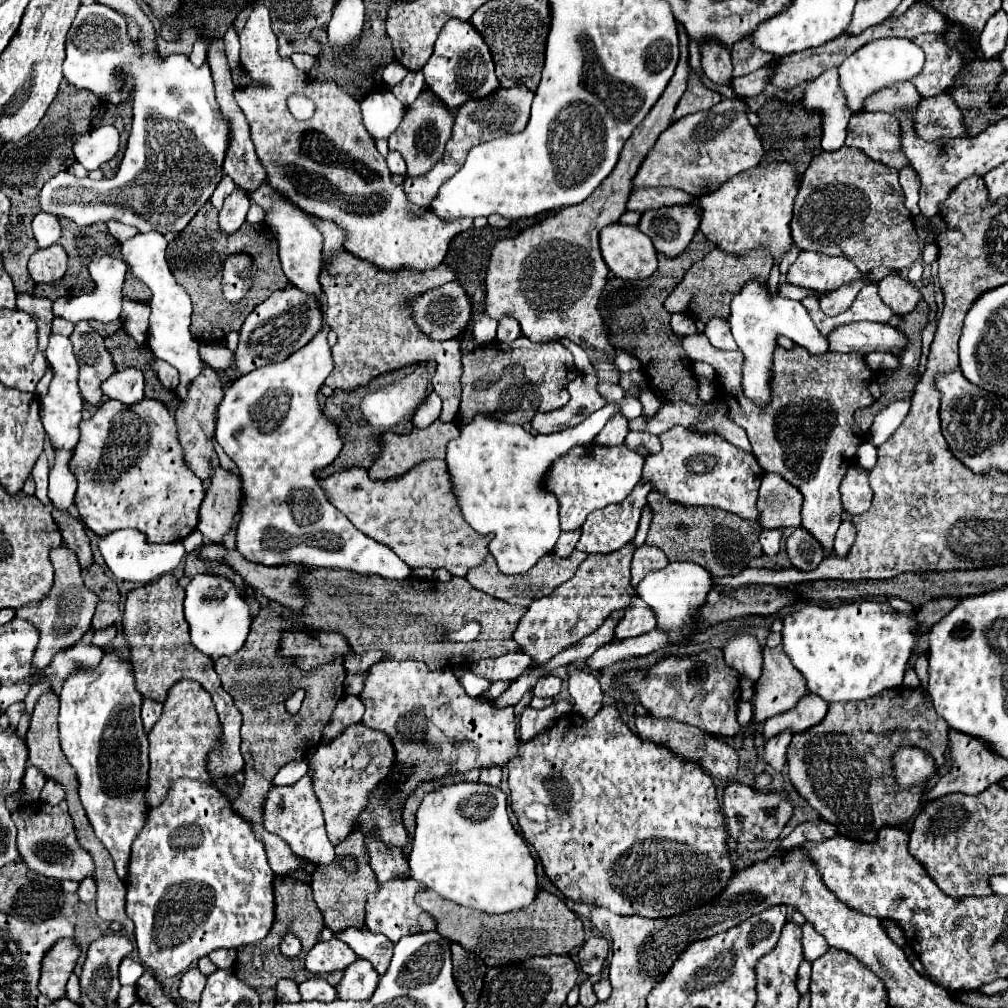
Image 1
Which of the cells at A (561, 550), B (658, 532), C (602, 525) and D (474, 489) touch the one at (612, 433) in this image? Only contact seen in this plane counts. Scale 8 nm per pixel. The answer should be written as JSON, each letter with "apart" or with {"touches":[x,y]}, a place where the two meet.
{"A":"apart","B":"apart","C":"apart","D":{"touches":[606,423]}}

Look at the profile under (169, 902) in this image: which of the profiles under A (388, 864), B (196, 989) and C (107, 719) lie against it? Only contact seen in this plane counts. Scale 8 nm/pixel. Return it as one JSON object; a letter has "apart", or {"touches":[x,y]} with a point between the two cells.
{"A":"apart","B":{"touches":[187,968]},"C":{"touches":[134,841]}}

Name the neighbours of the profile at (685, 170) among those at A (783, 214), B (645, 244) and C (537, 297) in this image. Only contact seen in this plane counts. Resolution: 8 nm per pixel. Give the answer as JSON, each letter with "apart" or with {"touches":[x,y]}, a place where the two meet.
{"A":{"touches":[728,179]},"B":"apart","C":{"touches":[646,154]}}

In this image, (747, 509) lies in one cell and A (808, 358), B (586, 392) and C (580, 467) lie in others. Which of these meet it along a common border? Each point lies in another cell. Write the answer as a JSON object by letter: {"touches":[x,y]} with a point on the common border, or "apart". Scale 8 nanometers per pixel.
{"A":{"touches":[757,462]},"B":"apart","C":{"touches":[642,468]}}

